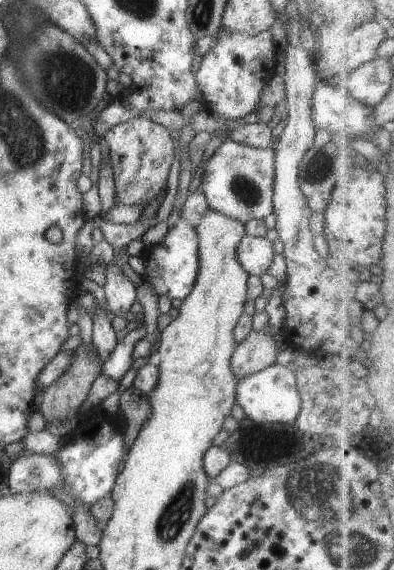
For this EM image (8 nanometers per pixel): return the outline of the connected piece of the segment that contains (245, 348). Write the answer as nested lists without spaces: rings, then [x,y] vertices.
[[[264,326],[261,331],[250,330],[242,342],[235,344],[230,357],[230,370],[236,381],[274,363],[279,346],[273,336],[270,328]]]

